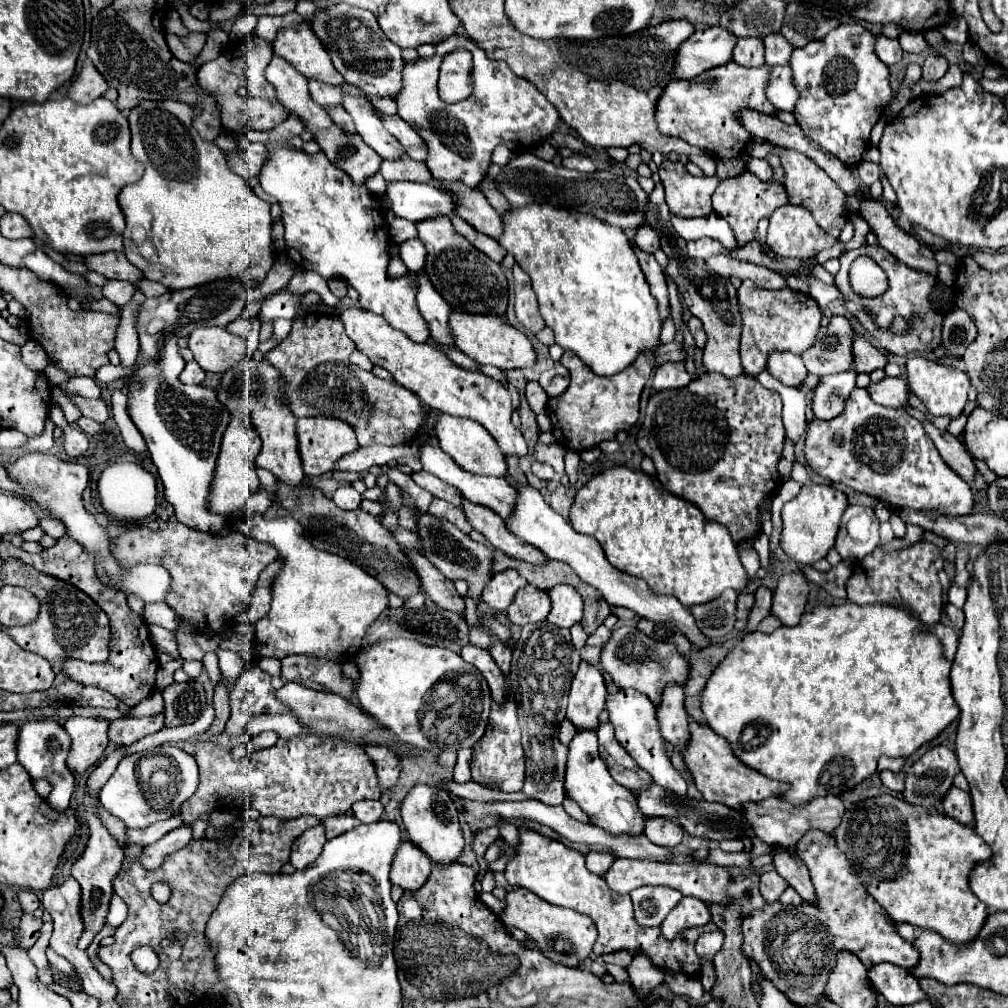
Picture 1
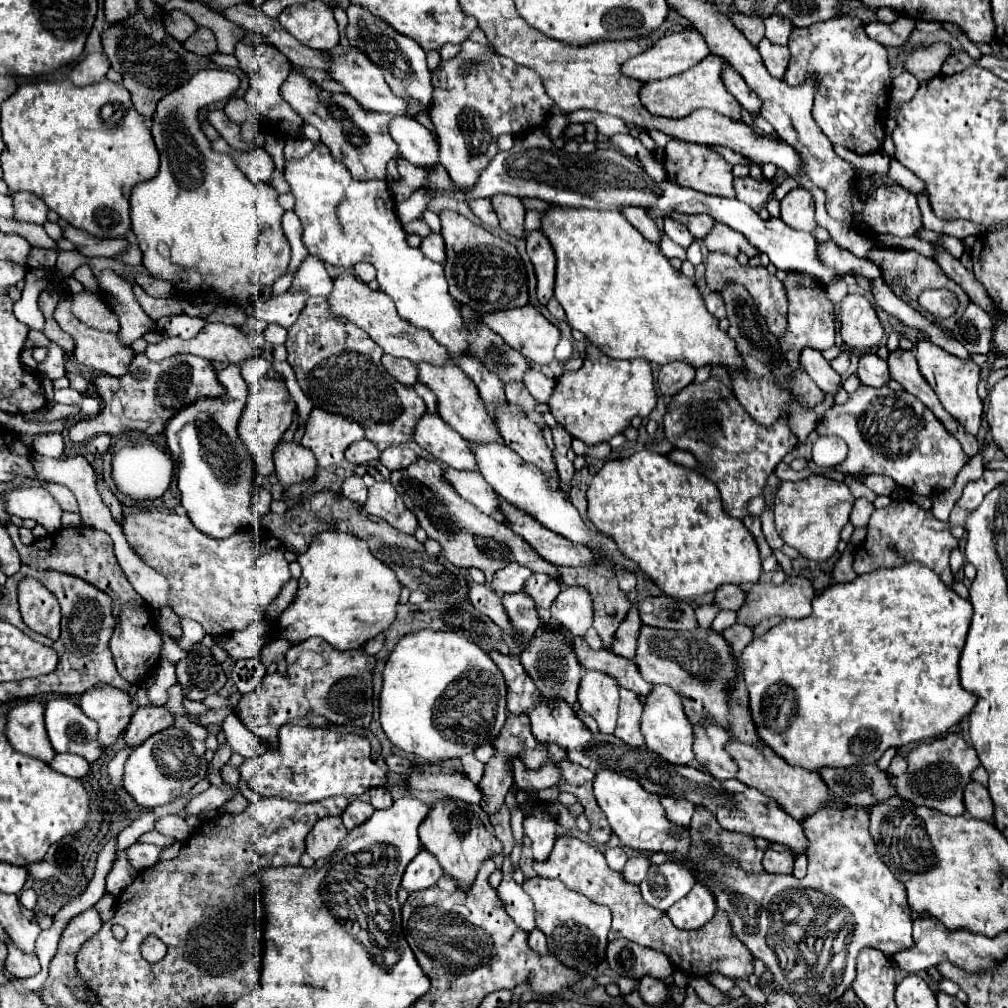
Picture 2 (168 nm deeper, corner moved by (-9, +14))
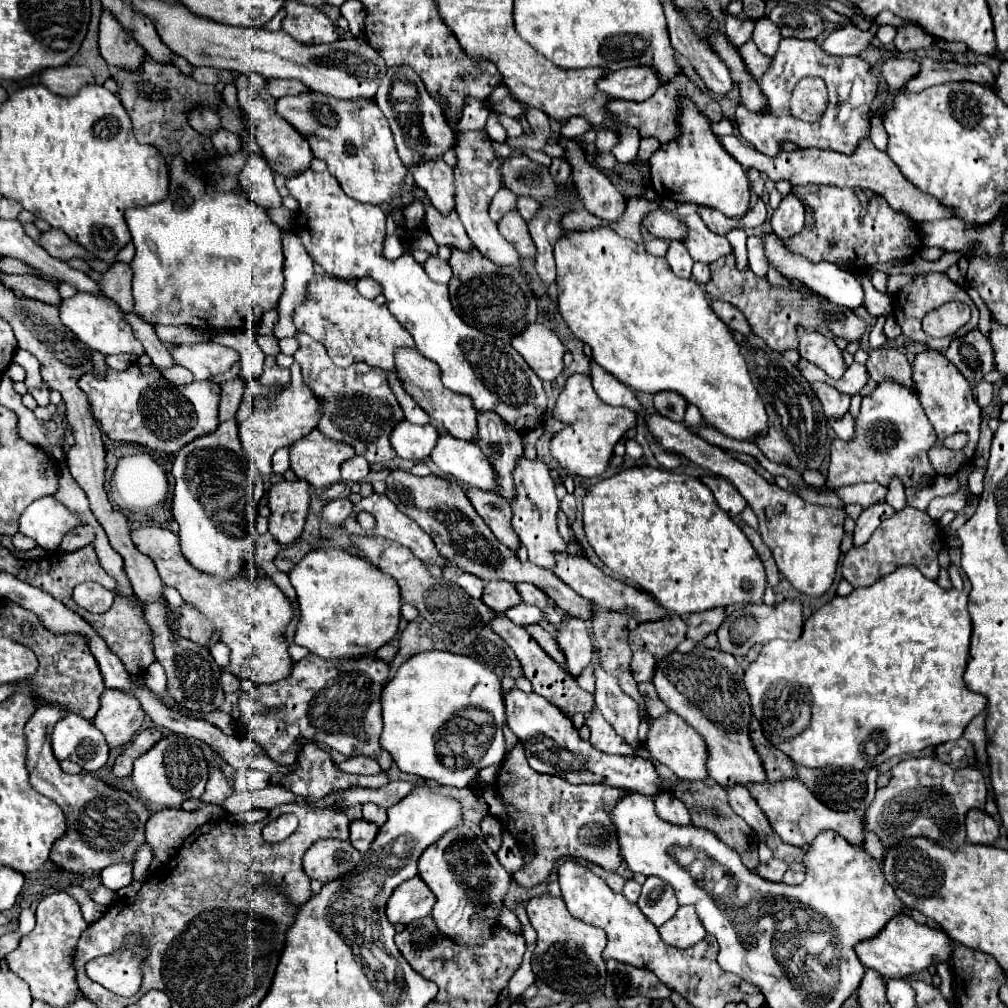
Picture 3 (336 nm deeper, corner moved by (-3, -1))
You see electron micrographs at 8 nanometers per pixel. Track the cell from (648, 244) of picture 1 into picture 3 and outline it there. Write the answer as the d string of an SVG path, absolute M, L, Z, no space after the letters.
M676 240L670 242L670 250L666 254L666 260L676 276L690 278L690 270L692 270L694 260L692 260L692 256L688 256L688 248L684 248L682 242L676 242Z

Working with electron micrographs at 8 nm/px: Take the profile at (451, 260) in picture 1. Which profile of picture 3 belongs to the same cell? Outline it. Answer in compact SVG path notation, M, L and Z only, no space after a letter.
M454 248L448 260L454 276L448 284L452 306L456 314L472 328L478 328L490 336L500 340L510 340L520 334L528 324L538 320L538 306L534 294L530 294L530 286L520 270L516 268L500 268L492 264L492 260L484 258L476 248L464 252Z

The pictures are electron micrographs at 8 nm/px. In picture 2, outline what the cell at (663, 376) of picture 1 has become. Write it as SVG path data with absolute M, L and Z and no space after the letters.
M664 365L660 369L658 375L658 389L662 395L666 397L674 397L676 393L680 393L686 385L690 385L694 381L694 369L690 369L690 365Z

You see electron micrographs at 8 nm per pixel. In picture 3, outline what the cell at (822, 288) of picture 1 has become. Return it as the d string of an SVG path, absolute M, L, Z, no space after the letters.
M980 382L980 384L976 384L976 400L978 400L978 404L984 408L984 406L988 406L992 400L994 400L994 394L992 394L992 384L988 384L988 382Z

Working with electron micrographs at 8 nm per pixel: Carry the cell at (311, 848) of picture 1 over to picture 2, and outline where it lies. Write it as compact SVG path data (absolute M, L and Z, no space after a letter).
M326 817L314 825L306 839L306 853L312 859L328 859L348 835L348 829L342 825L340 817Z

